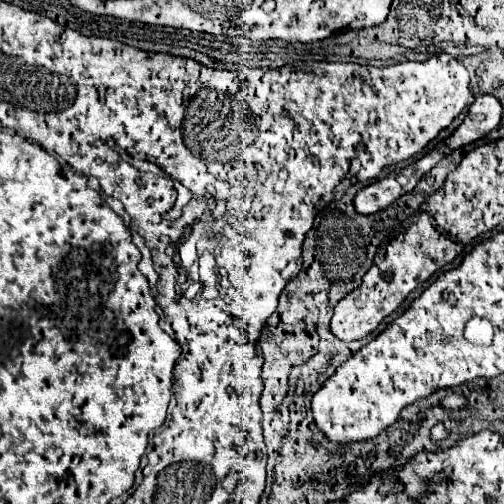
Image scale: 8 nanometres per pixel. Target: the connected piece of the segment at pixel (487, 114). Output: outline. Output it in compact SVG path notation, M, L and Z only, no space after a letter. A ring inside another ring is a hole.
M481 94L471 104L463 124L455 128L455 132L445 140L445 144L449 150L467 146L473 140L483 138L499 122L501 122L501 102L493 94Z

